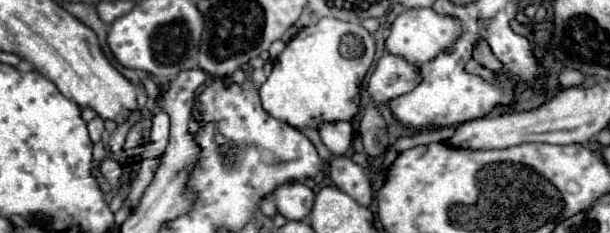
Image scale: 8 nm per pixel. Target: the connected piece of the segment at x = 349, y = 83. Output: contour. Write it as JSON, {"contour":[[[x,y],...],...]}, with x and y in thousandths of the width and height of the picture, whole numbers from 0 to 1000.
{"contour":[[[525,77],[518,103],[495,120],[469,189],[466,223],[452,249],[446,318],[426,369],[430,464],[452,515],[469,524],[482,549],[498,549],[498,541],[521,549],[521,532],[528,524],[577,515],[590,446],[590,352],[600,326],[610,258],[613,258],[613,163],[593,103],[557,94],[551,77]]]}

